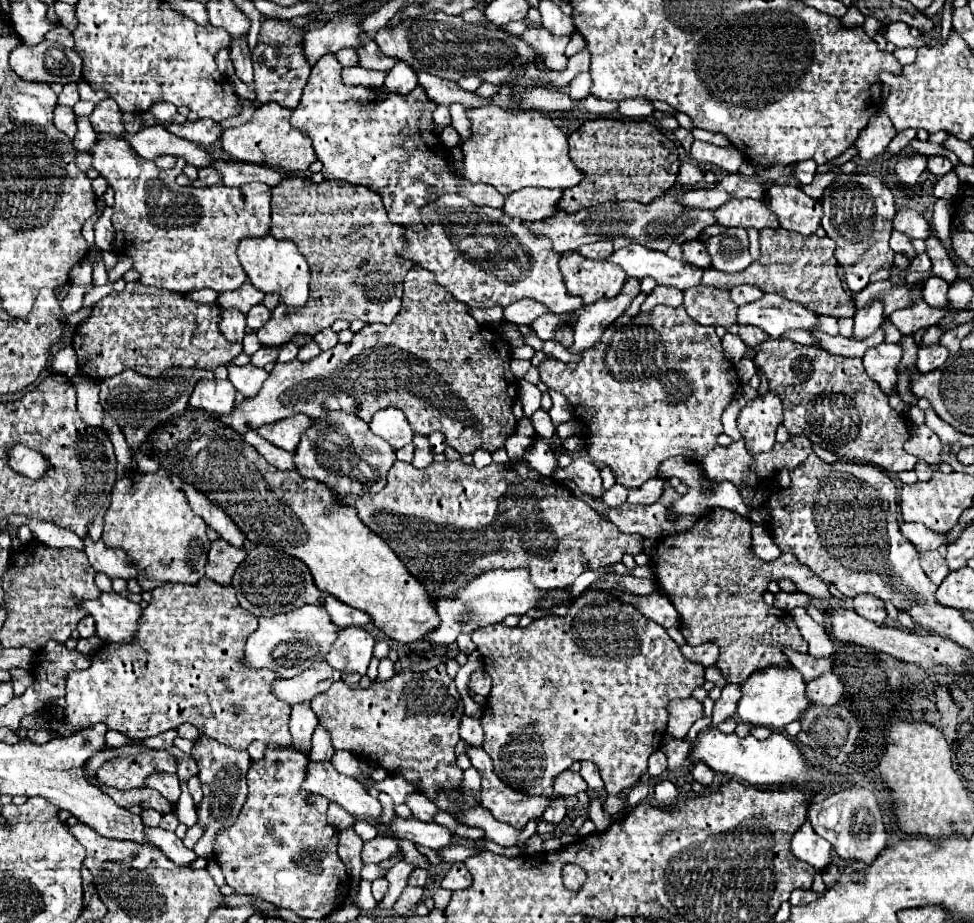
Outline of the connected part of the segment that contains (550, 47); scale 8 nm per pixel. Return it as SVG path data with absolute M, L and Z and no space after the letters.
M525 22L527 30L521 34L525 42L531 42L539 54L543 54L547 68L551 70L565 70L567 68L567 58L565 58L565 46L571 40L571 34L555 36L549 30L545 30L541 24Z

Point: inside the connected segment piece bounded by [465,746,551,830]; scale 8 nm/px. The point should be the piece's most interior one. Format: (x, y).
(507, 805)

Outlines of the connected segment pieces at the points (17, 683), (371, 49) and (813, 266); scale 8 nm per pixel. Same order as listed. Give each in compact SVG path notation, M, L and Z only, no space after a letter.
M15 668L15 670L11 670L11 676L13 676L13 690L15 690L15 696L17 696L17 694L23 694L23 690L25 690L27 686L31 686L31 672Z
M363 36L363 40L365 40L365 44L363 44L363 50L359 50L359 66L369 68L369 70L385 70L385 72L389 72L395 66L397 58L387 58L379 50L379 46L373 40L369 40L367 36Z
M763 228L759 232L759 258L751 262L743 272L737 274L725 274L715 268L707 268L703 274L705 286L715 288L727 288L741 284L757 286L761 292L779 294L785 298L791 298L809 310L815 310L817 314L835 316L835 318L853 318L855 314L855 300L847 290L843 288L841 276L839 276L839 264L835 262L835 242L831 238L819 238L819 236L803 236L795 234L791 230L779 228Z

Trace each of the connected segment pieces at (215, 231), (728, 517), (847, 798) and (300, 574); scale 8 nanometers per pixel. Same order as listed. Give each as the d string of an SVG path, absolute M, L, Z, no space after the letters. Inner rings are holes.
M97 134L97 142L89 150L89 154L93 158L93 168L99 170L99 174L109 182L115 192L115 212L111 218L115 226L113 250L119 256L133 258L133 268L141 274L143 284L167 288L179 294L199 288L211 288L221 294L227 290L237 290L245 282L245 270L241 268L235 250L245 236L269 234L271 188L259 182L243 184L237 188L179 186L175 182L177 166L173 170L161 170L155 166L155 162L139 158L139 154L135 154L135 150L123 136Z
M715 508L709 514L701 516L691 530L661 538L657 542L657 548L653 552L653 564L657 568L655 580L669 592L675 610L679 612L679 628L687 640L689 646L699 646L705 640L719 646L719 658L715 666L721 670L723 678L731 684L741 684L757 670L763 670L763 666L777 664L779 668L791 668L791 664L783 658L783 646L791 646L795 650L807 652L807 642L795 628L793 616L789 612L777 610L773 606L763 604L763 594L767 592L767 584L777 578L789 578L798 590L809 594L811 597L824 599L830 596L827 585L813 572L805 570L805 566L799 566L791 554L781 554L775 562L763 562L753 554L751 544L751 522L747 522L743 516L725 510Z
M855 786L843 788L827 796L823 802L811 804L809 822L819 836L831 842L831 846L841 858L861 860L865 864L871 864L879 856L879 852L887 846L887 832L883 826L875 794L867 788L855 788Z
M259 544L249 550L243 564L239 564L239 568L235 570L231 586L237 592L239 604L245 610L249 610L251 614L255 614L257 618L283 614L287 610L295 610L305 604L321 606L327 596L315 586L311 572L307 570L307 566L303 562L299 562L297 558L291 558L289 554L267 548L265 544Z

